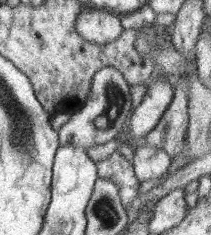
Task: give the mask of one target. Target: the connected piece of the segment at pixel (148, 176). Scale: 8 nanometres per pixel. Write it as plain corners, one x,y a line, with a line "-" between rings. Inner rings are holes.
135,144
132,164
140,182
159,179
168,171
171,163
171,157
163,149
155,148
150,144

